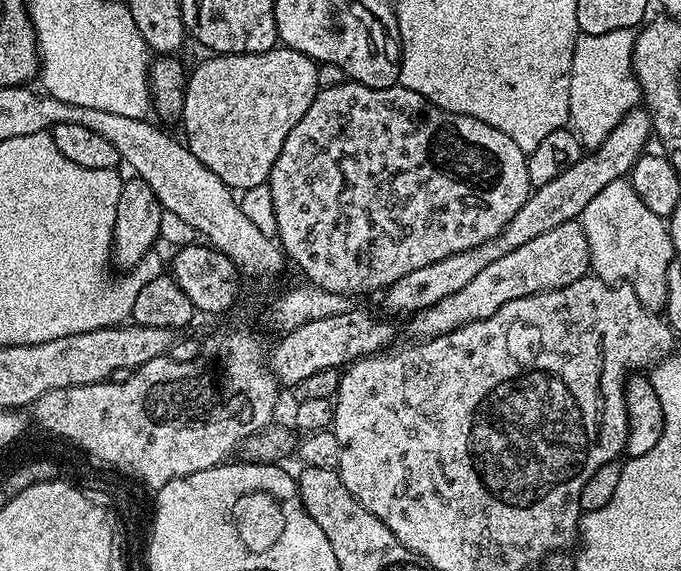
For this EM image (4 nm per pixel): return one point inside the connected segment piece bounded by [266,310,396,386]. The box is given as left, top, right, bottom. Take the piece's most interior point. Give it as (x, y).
(333, 342)

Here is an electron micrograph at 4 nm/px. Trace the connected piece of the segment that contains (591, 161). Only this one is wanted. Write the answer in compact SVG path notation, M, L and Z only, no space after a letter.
M635 108L624 116L607 136L602 146L581 155L580 160L560 172L559 176L551 179L545 186L537 188L528 197L526 203L518 210L514 218L495 238L483 243L480 247L472 247L470 250L460 251L458 254L444 258L441 262L431 263L430 266L422 266L419 270L412 270L410 274L403 275L398 282L391 284L385 291L384 308L387 315L405 314L411 316L421 312L428 306L440 302L448 293L454 293L466 286L471 278L479 273L485 266L502 258L512 250L524 246L533 238L538 238L547 230L556 229L560 225L575 221L591 199L597 196L603 187L610 182L625 179L636 164L639 156L645 151L645 144L653 135L652 118L647 109Z

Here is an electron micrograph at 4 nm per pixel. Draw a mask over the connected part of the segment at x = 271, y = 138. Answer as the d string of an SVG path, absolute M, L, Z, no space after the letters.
M277 46L268 52L237 52L235 54L212 54L196 69L191 69L188 90L184 95L183 139L188 149L206 166L214 170L222 182L233 190L243 190L267 184L268 175L282 154L282 144L286 134L298 126L298 120L314 102L321 86L318 82L318 64L306 54Z

